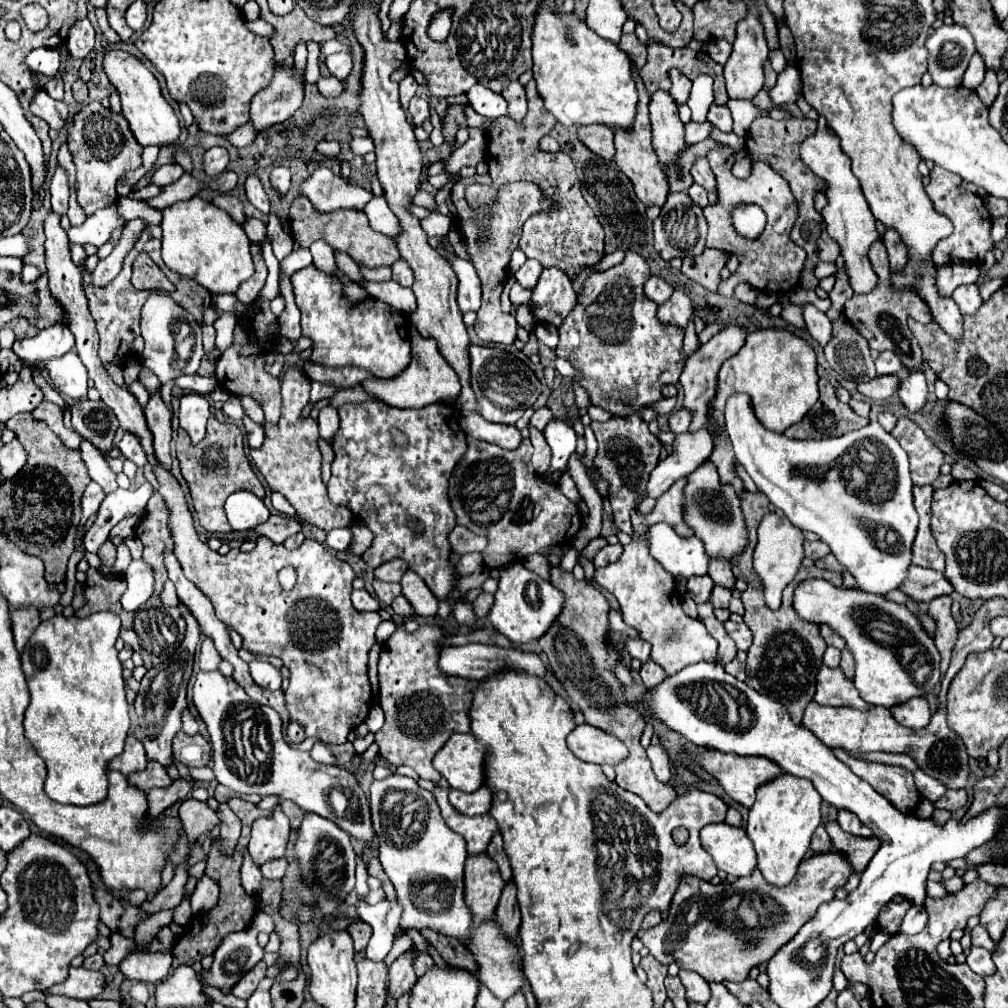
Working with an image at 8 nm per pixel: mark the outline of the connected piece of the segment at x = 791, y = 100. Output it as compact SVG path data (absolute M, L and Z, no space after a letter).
M789 62L783 72L777 76L777 84L773 90L769 90L769 96L775 104L795 104L801 98L803 82L801 72L795 62Z

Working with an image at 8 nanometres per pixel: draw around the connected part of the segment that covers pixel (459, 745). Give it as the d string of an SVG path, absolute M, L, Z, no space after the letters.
M453 734L435 754L435 770L447 778L449 786L461 792L475 792L483 784L485 746L471 734Z

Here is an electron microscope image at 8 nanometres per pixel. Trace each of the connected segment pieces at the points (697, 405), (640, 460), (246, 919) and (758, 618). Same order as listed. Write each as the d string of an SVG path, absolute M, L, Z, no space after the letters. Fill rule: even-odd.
M731 324L727 326L725 330L721 330L719 334L715 334L707 344L703 344L693 356L687 358L685 362L685 368L681 372L681 386L683 386L683 392L685 392L685 402L683 406L693 410L695 418L691 422L691 432L707 426L707 404L709 400L715 396L715 390L717 390L717 374L719 374L719 368L721 364L731 358L733 354L737 354L741 350L741 346L745 344L745 338L747 338L747 330L737 326L737 324Z
M643 410L643 414L635 414L635 418L611 418L609 422L593 422L591 428L595 432L599 450L595 456L595 468L599 470L599 476L609 484L609 504L613 510L615 526L621 532L631 534L631 520L629 514L637 508L637 504L647 498L647 482L649 474L659 462L661 442L657 436L649 432L649 422L657 420L657 412Z
M231 798L227 800L229 808L241 818L243 822L243 830L241 830L241 838L233 850L233 854L225 854L221 850L221 840L219 838L213 838L211 842L211 848L209 848L209 860L207 860L207 868L205 868L205 874L209 878L213 878L219 888L221 888L221 896L219 896L219 904L211 910L211 912L205 912L205 914L199 914L197 918L193 918L191 922L191 936L185 936L181 938L181 946L185 946L185 954L181 950L181 964L193 964L195 960L201 960L201 956L205 954L211 954L219 944L221 940L231 934L231 932L237 932L237 930L245 930L251 922L251 912L253 912L253 906L255 906L255 900L247 898L243 886L241 886L241 864L243 864L243 852L247 848L247 842L249 842L249 830L251 830L251 824L253 820L257 820L259 816L267 816L267 814L273 814L273 810L261 810L257 804L251 804L247 800L241 800L241 798ZM203 930L203 932L199 932Z
M751 546L741 554L741 558L733 566L735 578L741 578L747 582L747 590L741 592L741 600L745 604L745 624L753 632L753 644L747 650L747 684L757 690L759 694L767 694L769 698L781 702L791 720L795 724L801 724L801 716L805 706L813 700L815 694L815 682L817 682L817 672L823 666L823 652L825 652L825 642L819 636L819 626L811 622L803 622L793 606L791 606L791 594L795 584L789 584L783 592L783 606L779 610L769 610L763 602L763 594L759 590L759 580L753 572L751 566Z

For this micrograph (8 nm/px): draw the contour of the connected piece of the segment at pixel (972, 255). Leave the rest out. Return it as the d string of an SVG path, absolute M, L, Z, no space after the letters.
M935 166L931 170L931 182L925 188L927 196L931 198L935 210L943 216L947 216L953 222L953 234L943 238L939 246L933 250L933 260L939 264L939 258L959 258L961 262L977 264L979 258L985 258L985 254L993 248L993 240L989 236L991 228L991 216L985 208L985 202L981 196L967 192L961 188L961 178L941 166Z

